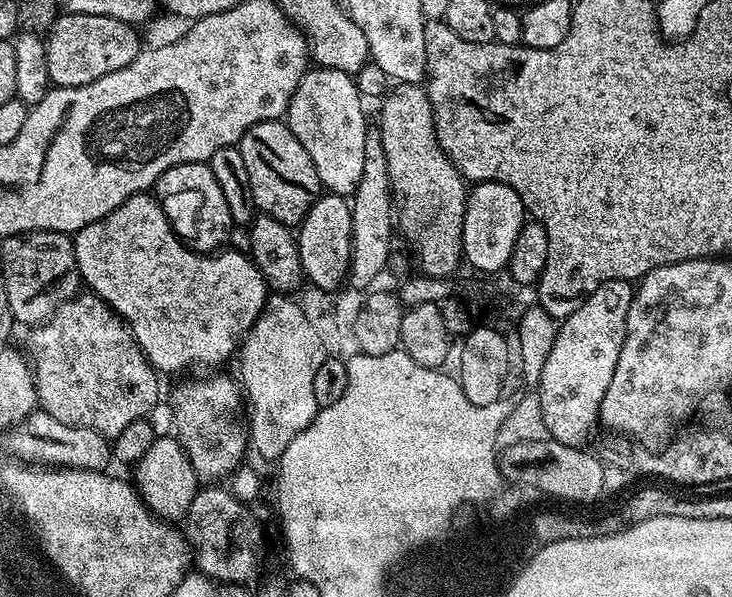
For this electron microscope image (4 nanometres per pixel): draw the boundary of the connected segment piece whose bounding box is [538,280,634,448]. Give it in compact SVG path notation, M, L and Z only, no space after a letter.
M629 281L606 282L598 290L589 292L574 314L563 317L538 387L551 439L579 448L588 444L592 431L598 428L600 407L610 378L614 378L614 366L618 366L618 354L622 354L624 334L628 331L633 291Z

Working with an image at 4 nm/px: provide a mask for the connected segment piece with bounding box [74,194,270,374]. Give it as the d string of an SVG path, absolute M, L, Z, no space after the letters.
M137 194L126 202L122 202L122 206L118 206L110 214L106 214L102 219L90 222L90 226L80 229L75 233L74 243L76 246L76 261L80 267L80 279L85 285L88 284L93 293L105 300L112 309L120 316L120 319L132 329L134 338L138 342L138 346L146 354L146 358L151 362L152 367L157 373L164 372L184 372L187 368L192 368L195 364L224 364L234 353L241 347L245 336L259 319L261 312L268 303L270 297L270 289L264 276L260 272L258 266L252 263L251 255L240 252L228 252L229 250L220 250L215 254L201 254L189 248L172 228L172 221L166 218L163 207L151 195Z

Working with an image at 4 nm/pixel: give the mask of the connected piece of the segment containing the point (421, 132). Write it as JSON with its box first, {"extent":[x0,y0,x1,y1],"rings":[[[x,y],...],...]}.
{"extent":[378,83,470,278],"rings":[[[397,83],[396,88],[388,97],[384,100],[384,105],[380,108],[380,121],[378,121],[378,127],[380,129],[380,137],[382,138],[382,150],[386,150],[386,166],[388,167],[388,173],[392,179],[392,191],[400,200],[404,203],[404,209],[399,209],[398,212],[398,228],[404,231],[404,236],[410,243],[416,244],[416,260],[420,263],[419,271],[426,276],[435,276],[437,278],[448,278],[453,274],[459,264],[462,264],[462,253],[464,250],[464,243],[460,235],[462,234],[462,224],[464,222],[464,211],[468,205],[468,193],[470,191],[469,185],[466,183],[463,176],[460,175],[455,166],[452,164],[452,159],[444,153],[442,146],[438,142],[436,137],[436,114],[432,107],[432,100],[428,96],[427,91],[420,84],[401,84]]]}

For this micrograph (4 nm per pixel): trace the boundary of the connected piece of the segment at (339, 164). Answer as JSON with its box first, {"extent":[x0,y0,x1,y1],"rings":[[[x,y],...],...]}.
{"extent":[286,70,370,197],"rings":[[[332,70],[305,72],[298,90],[294,90],[286,113],[288,129],[306,146],[314,170],[318,170],[321,185],[329,193],[351,197],[356,191],[358,178],[362,178],[362,162],[366,162],[366,134],[370,127],[364,121],[364,104],[360,101],[359,83],[336,84],[337,73]]]}

